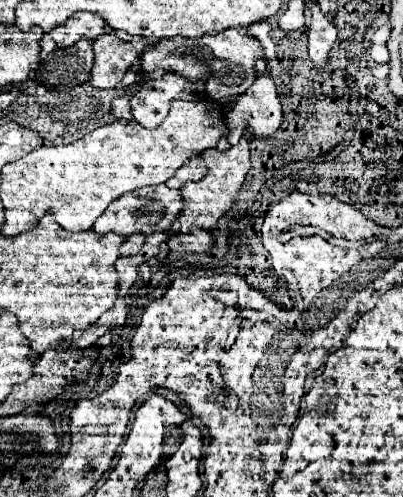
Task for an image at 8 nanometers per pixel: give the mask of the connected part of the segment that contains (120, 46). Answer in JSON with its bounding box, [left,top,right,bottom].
[90,33,138,89]

